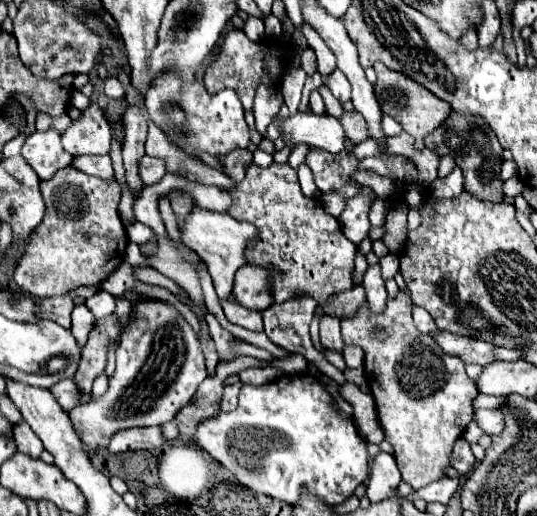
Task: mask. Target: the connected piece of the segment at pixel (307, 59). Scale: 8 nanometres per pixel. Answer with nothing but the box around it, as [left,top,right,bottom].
[301,48,317,76]

